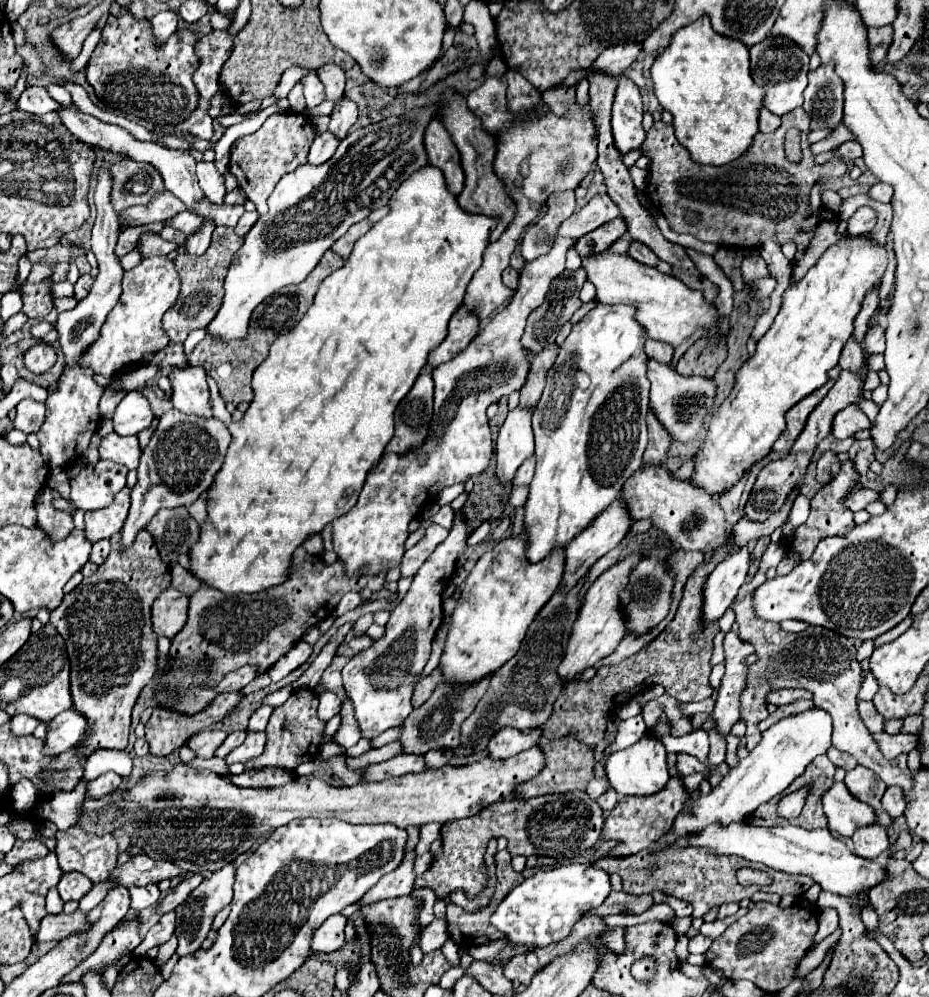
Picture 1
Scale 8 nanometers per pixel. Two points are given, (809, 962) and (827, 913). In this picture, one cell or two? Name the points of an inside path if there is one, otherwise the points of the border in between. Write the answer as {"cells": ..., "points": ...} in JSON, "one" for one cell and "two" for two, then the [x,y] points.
{"cells":"two","points":[[811,949],[814,949],[816,946],[818,946],[820,942],[824,941],[824,938],[830,936],[830,934],[835,932],[839,927]]}

